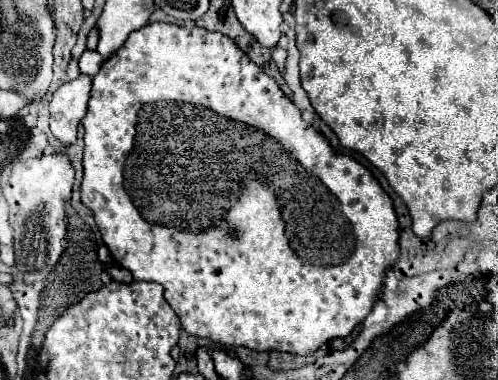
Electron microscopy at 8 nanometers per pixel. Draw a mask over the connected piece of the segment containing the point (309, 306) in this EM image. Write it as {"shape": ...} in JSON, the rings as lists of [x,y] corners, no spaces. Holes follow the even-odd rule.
{"shape":[[[165,22],[147,24],[141,30],[131,32],[127,42],[109,60],[105,60],[101,70],[93,76],[89,110],[83,116],[81,124],[85,128],[85,154],[83,154],[85,174],[81,182],[81,202],[93,210],[95,222],[113,260],[123,268],[127,268],[135,280],[161,284],[165,288],[165,300],[179,316],[181,328],[187,330],[189,334],[209,338],[223,346],[245,346],[257,352],[279,350],[279,352],[293,352],[293,354],[309,354],[331,338],[349,336],[353,328],[361,324],[363,318],[369,314],[375,298],[379,296],[385,270],[391,268],[393,262],[397,260],[399,224],[397,224],[391,198],[383,192],[379,182],[365,166],[361,166],[357,160],[349,156],[331,152],[327,138],[303,120],[301,112],[283,94],[277,82],[271,76],[267,76],[261,68],[257,68],[229,36],[201,30],[201,28],[165,24]],[[247,178],[251,180],[259,178],[263,184],[269,186],[269,190],[275,192],[275,198],[281,208],[281,218],[285,222],[285,232],[283,232],[283,222],[277,214],[277,202],[273,200],[273,194],[269,194],[265,186],[245,186]],[[177,226],[189,226],[191,234],[181,234]]]}

